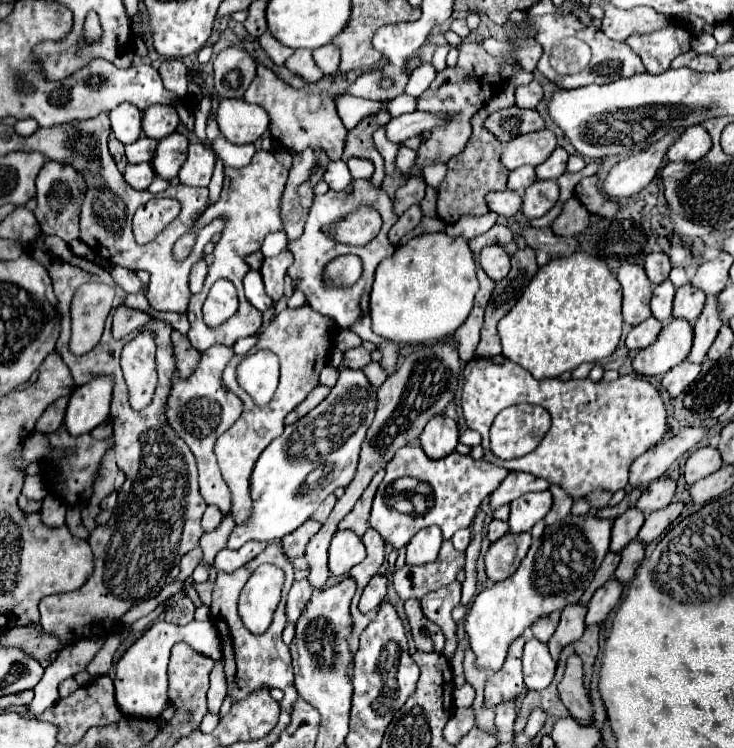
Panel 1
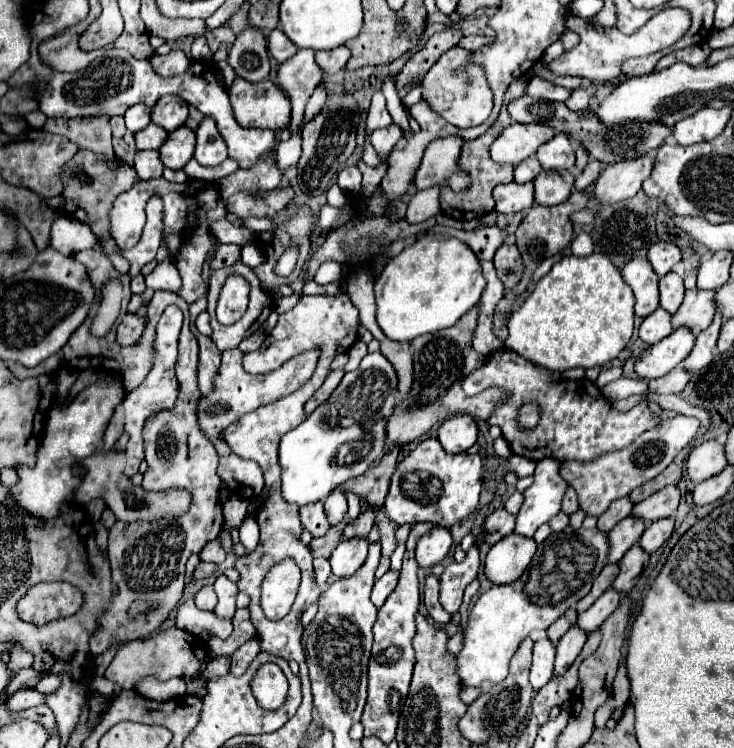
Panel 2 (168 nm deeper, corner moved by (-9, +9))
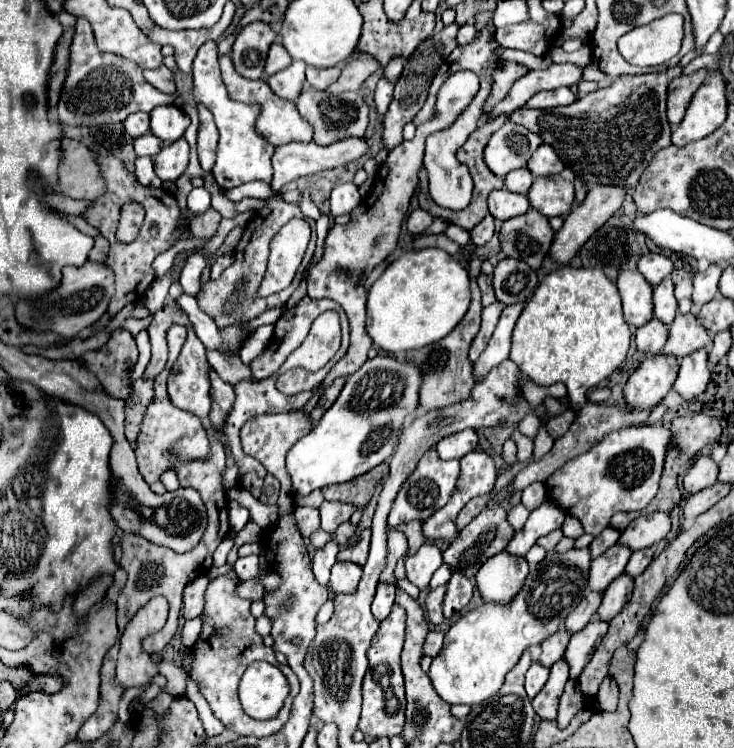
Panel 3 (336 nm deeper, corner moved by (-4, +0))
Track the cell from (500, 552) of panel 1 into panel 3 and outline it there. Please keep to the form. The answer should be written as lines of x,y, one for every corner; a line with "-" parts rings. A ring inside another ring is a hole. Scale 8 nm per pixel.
502,551
502,555
488,559
480,567
476,585
484,601
510,603
520,593
528,571
526,559
514,559
510,553

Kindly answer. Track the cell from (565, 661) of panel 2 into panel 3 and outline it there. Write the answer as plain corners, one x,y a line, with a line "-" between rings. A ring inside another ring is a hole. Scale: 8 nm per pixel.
560,659
552,665
546,687
532,699
532,707
540,719
556,719
558,699
564,691
566,681
568,681
568,667
566,667
566,661

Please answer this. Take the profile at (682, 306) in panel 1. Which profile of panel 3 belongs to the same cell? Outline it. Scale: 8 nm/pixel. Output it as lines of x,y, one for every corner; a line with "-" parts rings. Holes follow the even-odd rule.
678,313
674,323
670,325
670,337
668,337
668,343
664,345
662,353
674,355
676,359
684,359
686,355
690,355
698,349
708,349
710,343
712,343
710,335
698,323
694,313
688,313
688,315

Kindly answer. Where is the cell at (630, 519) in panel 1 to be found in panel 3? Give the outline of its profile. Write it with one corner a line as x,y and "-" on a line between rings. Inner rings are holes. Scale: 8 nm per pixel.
614,545
604,555
600,555
598,559
594,559
592,565
590,565
590,577
588,577
590,591
604,593
608,589
608,585
618,575
624,573
624,567
626,567
630,555
632,555
632,551
628,547

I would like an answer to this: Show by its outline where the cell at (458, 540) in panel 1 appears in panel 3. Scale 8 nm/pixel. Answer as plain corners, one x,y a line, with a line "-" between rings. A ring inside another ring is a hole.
443,563
439,569
434,573
430,584
429,589
433,590
441,585
446,585
451,577
452,569
446,563

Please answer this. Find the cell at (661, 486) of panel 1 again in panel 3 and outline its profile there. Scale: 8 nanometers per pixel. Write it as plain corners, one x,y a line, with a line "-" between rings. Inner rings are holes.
666,513
640,515
626,527
618,543
626,545
632,551
640,551
654,543
660,543
668,535
668,531
670,531
670,517

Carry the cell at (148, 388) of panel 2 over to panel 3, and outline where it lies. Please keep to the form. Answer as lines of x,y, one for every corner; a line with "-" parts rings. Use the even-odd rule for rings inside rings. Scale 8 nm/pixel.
174,325
170,327
168,331
168,347
170,347
170,357
168,357
168,363
166,363
166,369
156,377
156,383
154,383
154,391
156,391
156,397
154,401
148,405
146,409
146,415
144,415
144,421
142,421
142,429
140,429
140,437
138,437
138,447
136,447
136,459
138,459
138,469
144,477
144,481
148,485
152,483
158,483
160,481
160,475
164,471
170,471
172,467
172,457
178,459
178,461
196,461
196,459
208,459
210,457
210,441
208,441
208,435
206,435
206,429
202,425
202,421
188,413
188,411
182,411
182,409
176,409
170,399
168,399
168,393
166,393
166,377
168,377
168,371
172,367
172,363
176,361
182,345
186,341
186,327
182,325

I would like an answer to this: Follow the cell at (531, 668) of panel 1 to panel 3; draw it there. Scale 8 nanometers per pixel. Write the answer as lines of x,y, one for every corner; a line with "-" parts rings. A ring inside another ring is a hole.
534,661
530,665
528,673
526,673
526,693
528,693
528,697
534,699
540,693
540,689
546,685
546,681
548,681
548,669

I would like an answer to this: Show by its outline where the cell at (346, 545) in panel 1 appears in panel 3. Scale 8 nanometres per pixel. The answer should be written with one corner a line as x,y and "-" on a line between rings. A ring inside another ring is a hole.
336,563
330,575
330,587
334,593
356,593
362,577
362,567
354,563

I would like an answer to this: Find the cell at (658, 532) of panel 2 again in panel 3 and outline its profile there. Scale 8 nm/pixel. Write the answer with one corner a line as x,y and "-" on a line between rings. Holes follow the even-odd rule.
648,549
648,551
634,551
632,557
630,557
630,561
628,561
628,565
626,565
626,571
624,573
628,577
638,577
650,565
652,557
654,557
654,551
652,549

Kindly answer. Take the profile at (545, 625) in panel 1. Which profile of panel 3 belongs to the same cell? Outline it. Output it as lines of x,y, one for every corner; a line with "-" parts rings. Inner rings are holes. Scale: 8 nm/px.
562,629
558,633
554,633
552,637
548,637
542,643
542,655
540,655
538,663
542,663
544,667
552,667
558,659
562,659
566,645
568,645
568,639
570,639
570,633
562,631

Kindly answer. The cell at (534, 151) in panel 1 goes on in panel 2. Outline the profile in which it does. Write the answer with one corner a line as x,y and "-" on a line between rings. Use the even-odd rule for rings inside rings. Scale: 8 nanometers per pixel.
511,124
503,130
495,144
491,144
491,158
499,164
517,166
533,156
539,146
549,142
557,132
541,124

